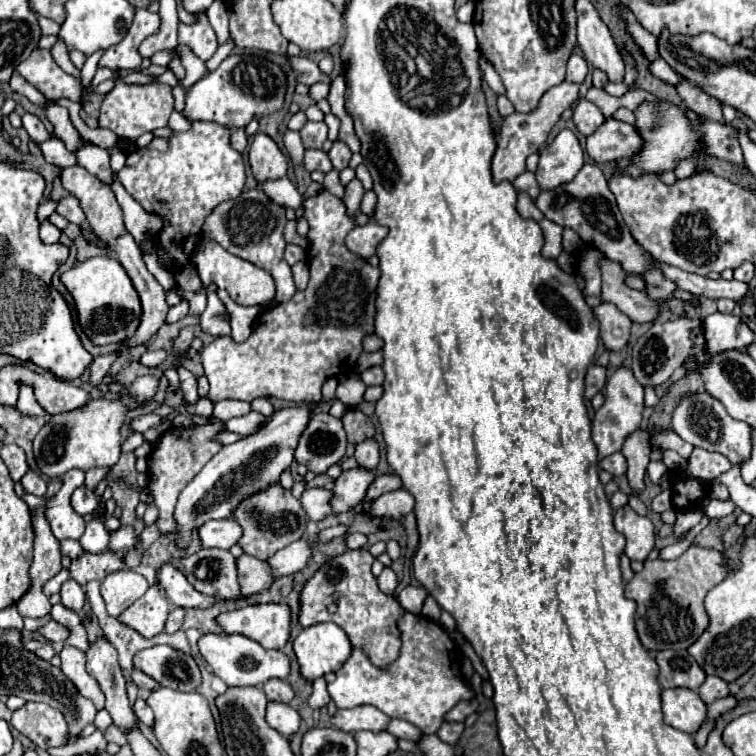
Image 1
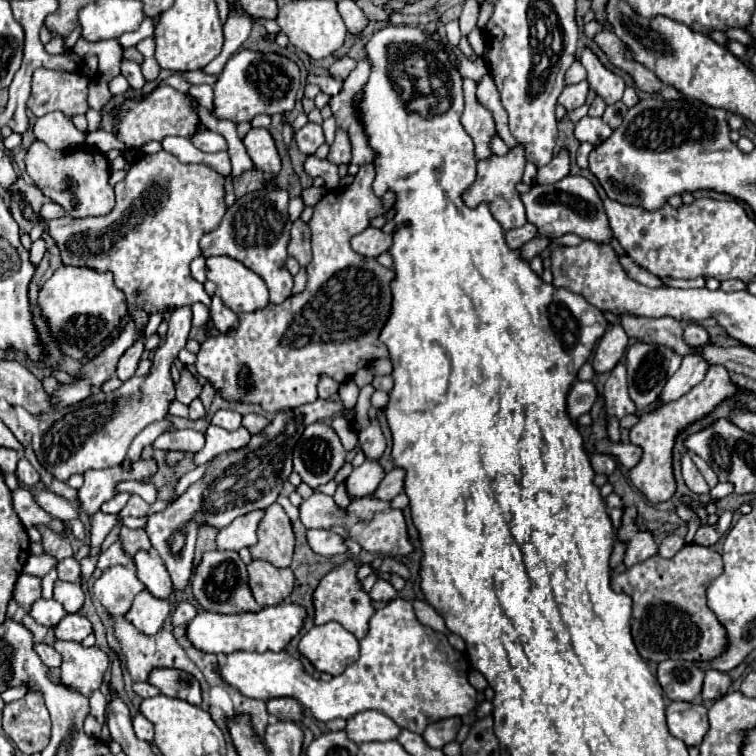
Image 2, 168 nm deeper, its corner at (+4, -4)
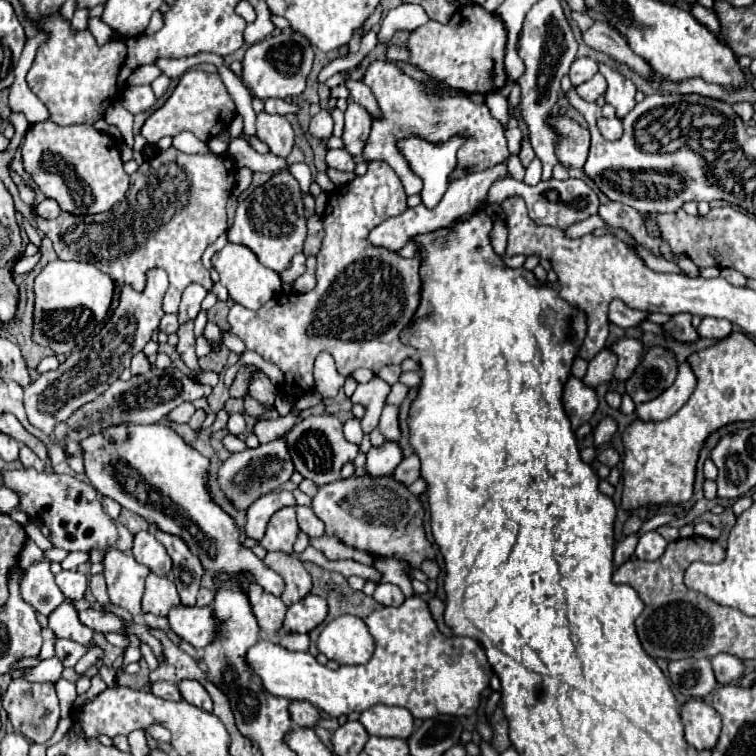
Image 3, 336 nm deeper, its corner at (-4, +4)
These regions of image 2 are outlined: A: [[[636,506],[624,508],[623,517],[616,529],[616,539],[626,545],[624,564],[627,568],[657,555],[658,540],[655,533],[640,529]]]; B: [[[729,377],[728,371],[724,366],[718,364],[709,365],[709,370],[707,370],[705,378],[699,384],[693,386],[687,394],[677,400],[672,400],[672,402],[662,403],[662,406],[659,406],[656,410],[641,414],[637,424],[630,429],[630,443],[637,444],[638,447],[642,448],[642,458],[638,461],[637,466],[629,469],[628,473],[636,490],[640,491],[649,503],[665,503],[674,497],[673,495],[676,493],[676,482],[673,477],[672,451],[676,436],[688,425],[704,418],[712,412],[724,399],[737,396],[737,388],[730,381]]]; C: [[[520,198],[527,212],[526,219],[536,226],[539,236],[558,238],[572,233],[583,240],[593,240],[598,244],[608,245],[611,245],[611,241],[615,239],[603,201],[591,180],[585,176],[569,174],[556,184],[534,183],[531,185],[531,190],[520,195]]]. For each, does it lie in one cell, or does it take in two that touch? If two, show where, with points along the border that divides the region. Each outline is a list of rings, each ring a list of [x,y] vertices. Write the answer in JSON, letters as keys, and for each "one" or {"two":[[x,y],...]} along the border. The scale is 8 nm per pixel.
{"A":"one","B":"one","C":"one"}

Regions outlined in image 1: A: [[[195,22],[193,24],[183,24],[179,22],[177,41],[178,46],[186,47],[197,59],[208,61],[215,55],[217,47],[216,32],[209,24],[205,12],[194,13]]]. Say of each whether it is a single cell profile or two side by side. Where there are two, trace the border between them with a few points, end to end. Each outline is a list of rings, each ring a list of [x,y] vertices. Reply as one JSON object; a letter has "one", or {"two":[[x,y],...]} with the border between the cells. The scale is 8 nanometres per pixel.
{"A":"one"}

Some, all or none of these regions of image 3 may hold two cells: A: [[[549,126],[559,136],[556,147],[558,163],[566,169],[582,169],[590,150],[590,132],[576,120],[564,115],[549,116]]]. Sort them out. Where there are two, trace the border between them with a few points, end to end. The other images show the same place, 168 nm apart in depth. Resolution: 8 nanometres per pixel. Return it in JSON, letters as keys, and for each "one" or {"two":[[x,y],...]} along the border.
{"A":"one"}

